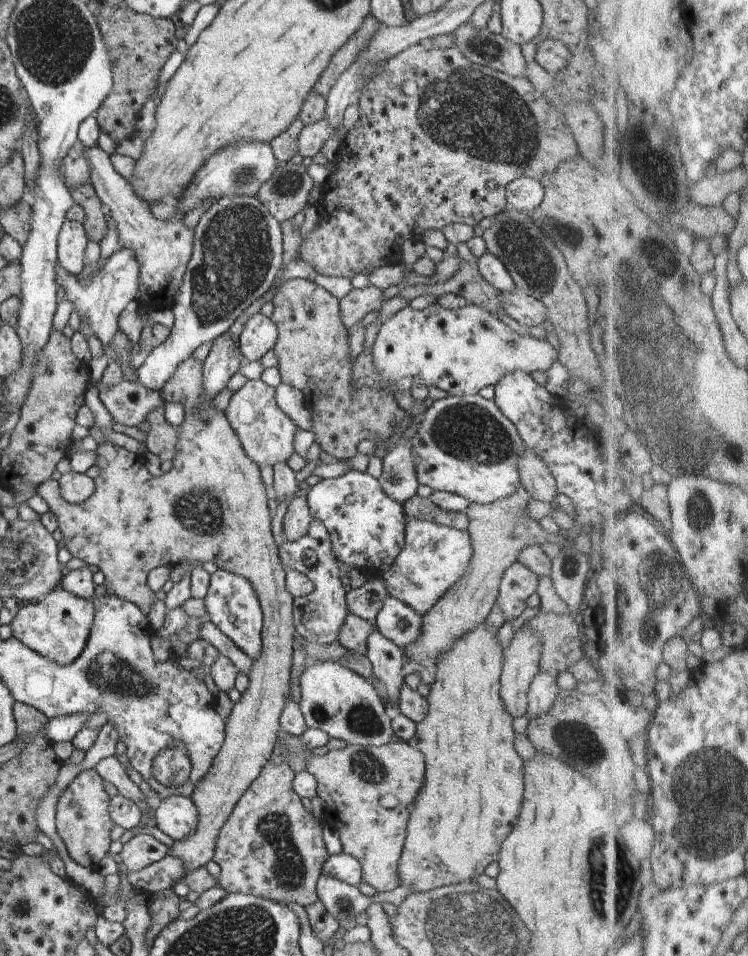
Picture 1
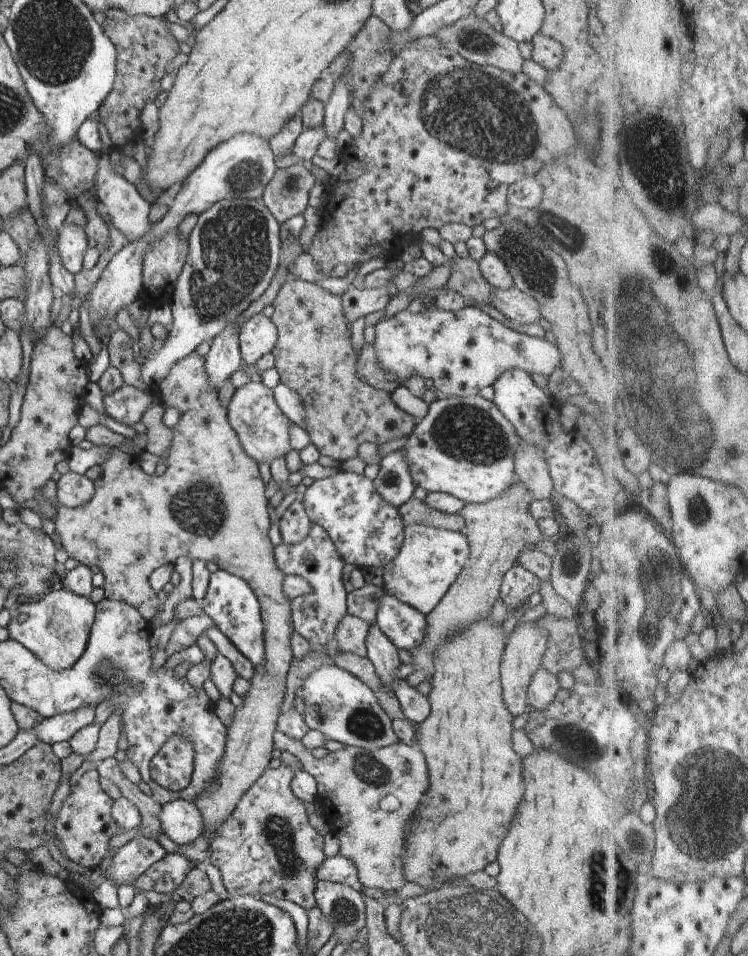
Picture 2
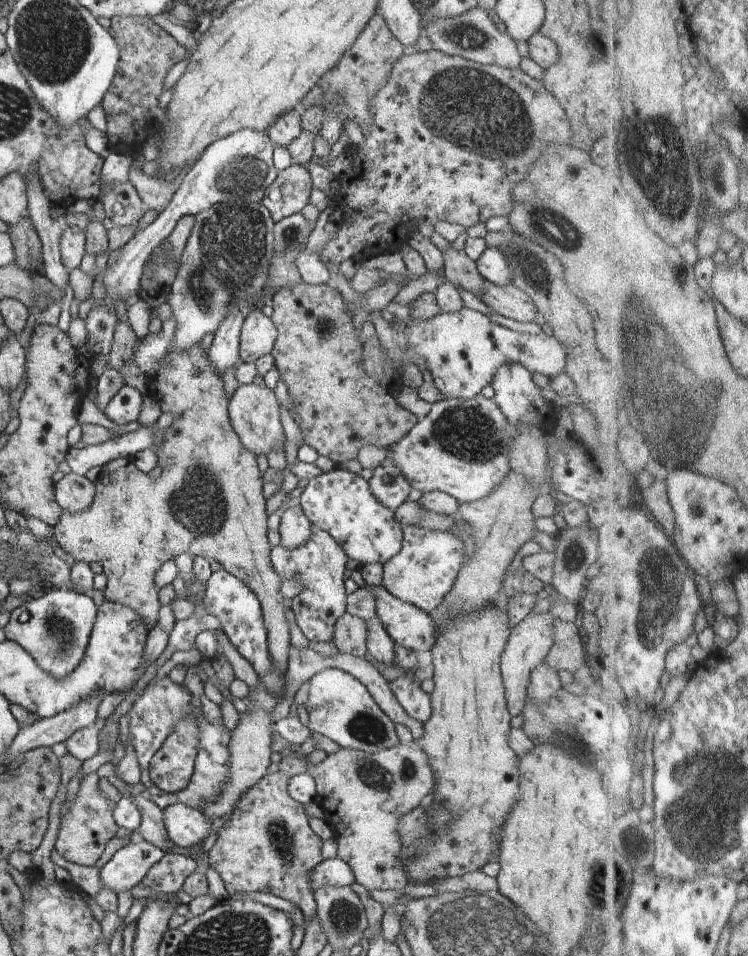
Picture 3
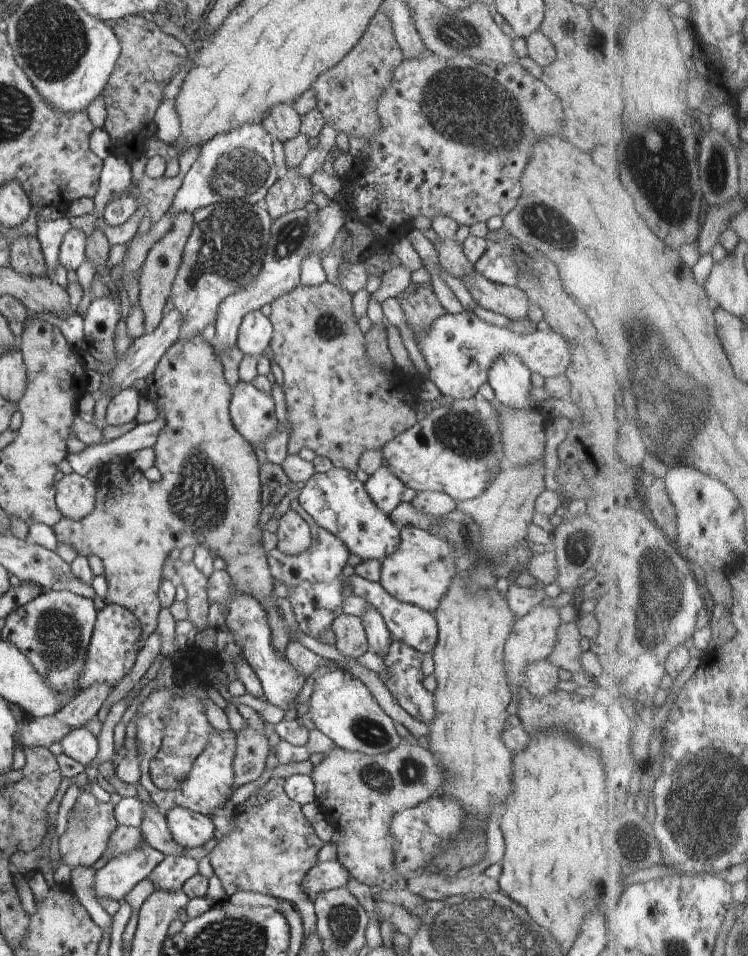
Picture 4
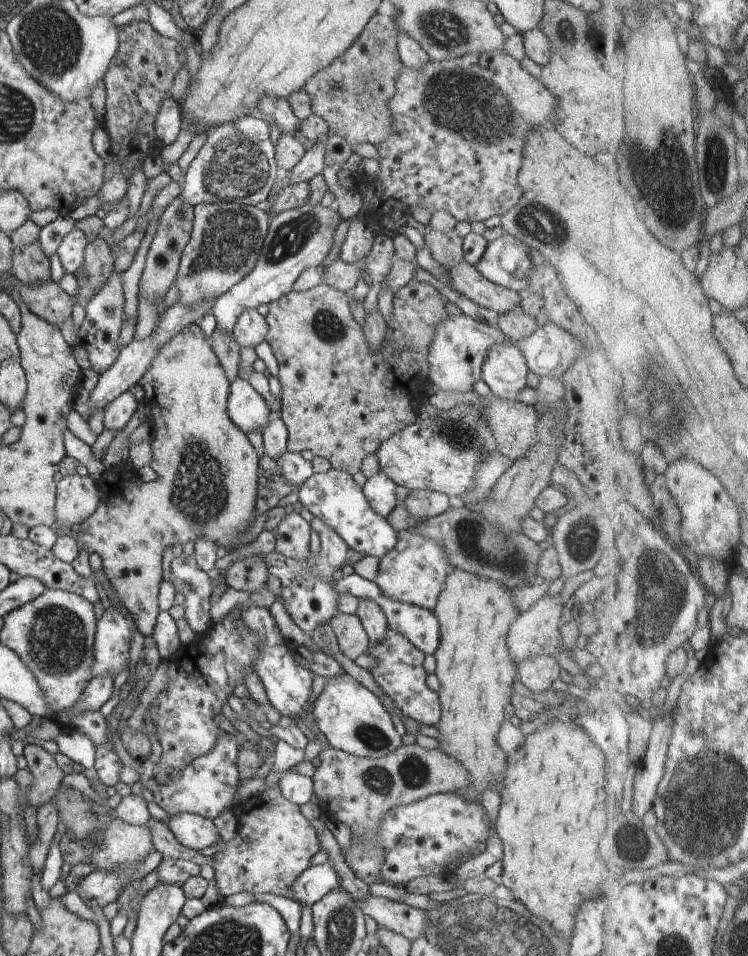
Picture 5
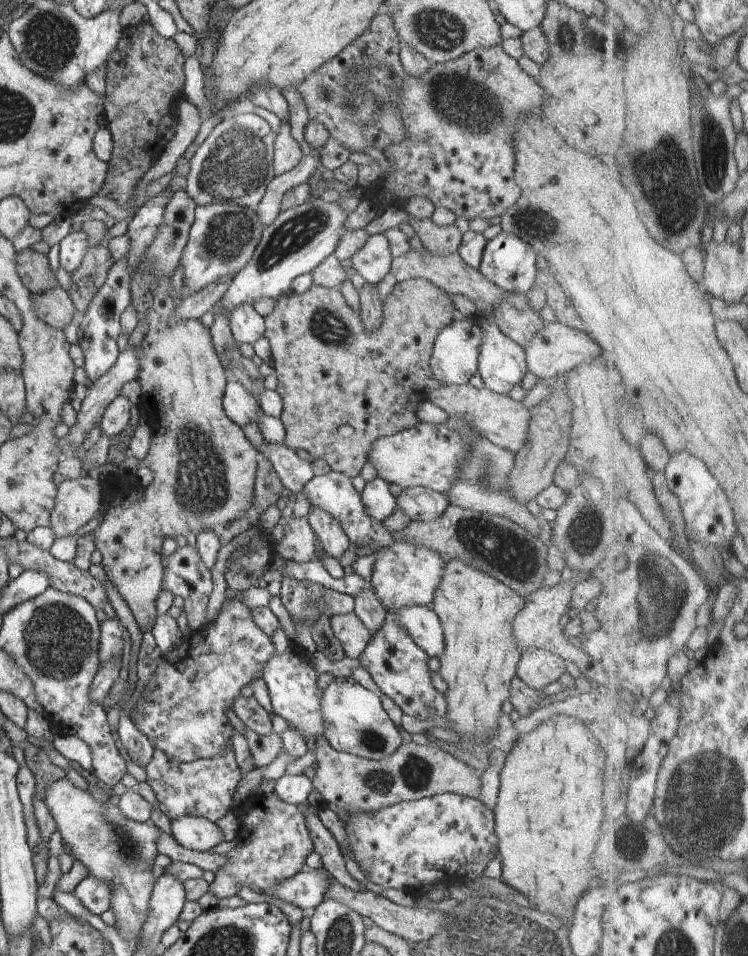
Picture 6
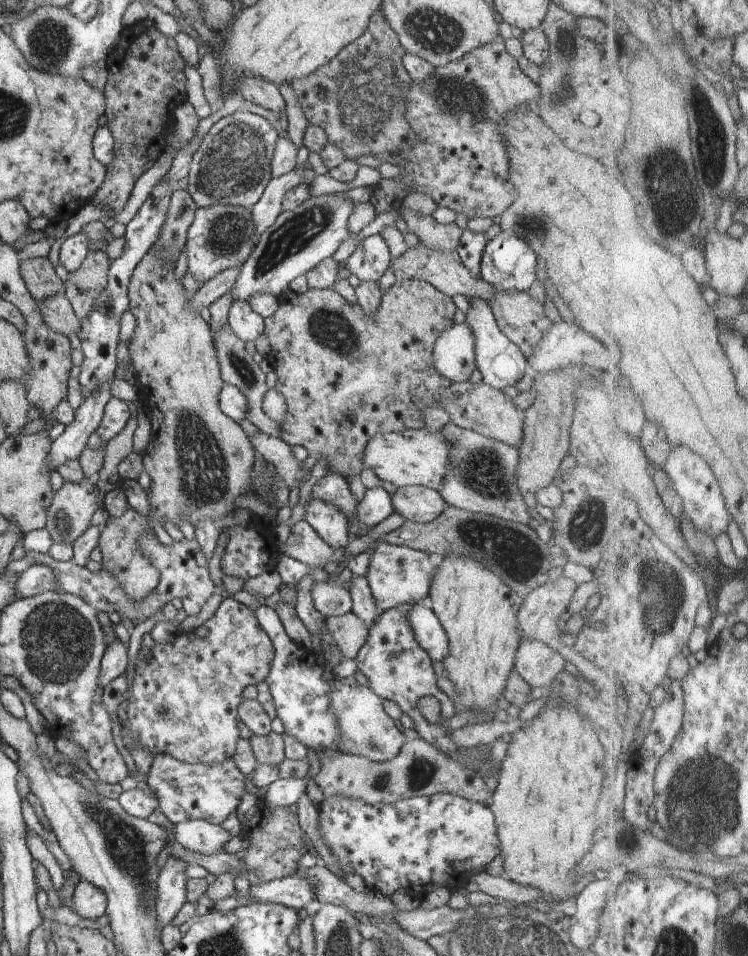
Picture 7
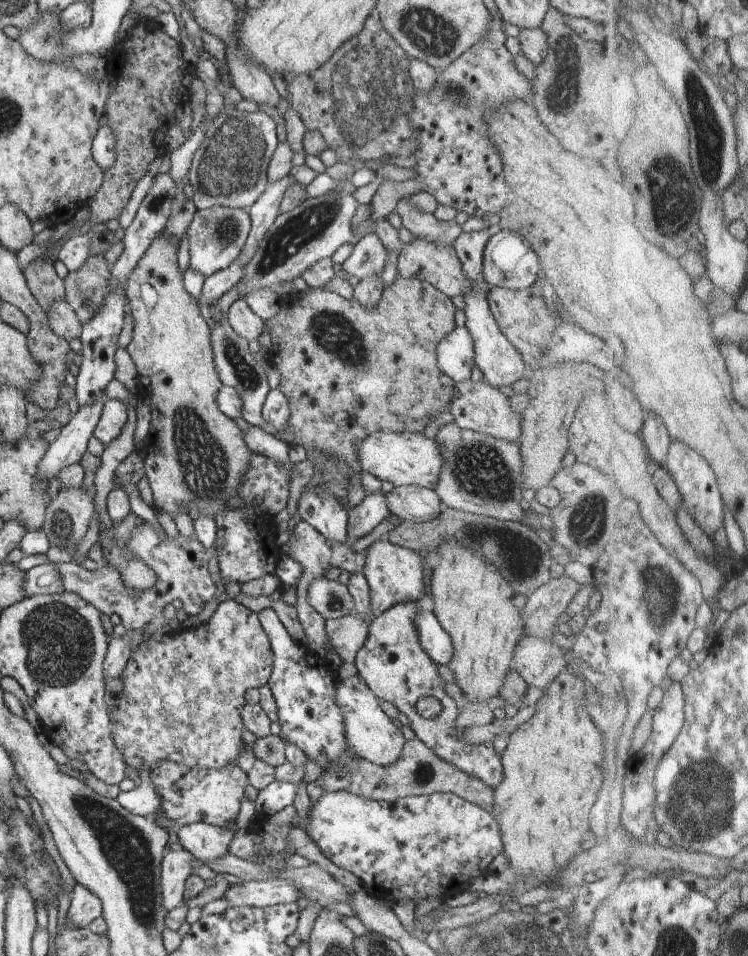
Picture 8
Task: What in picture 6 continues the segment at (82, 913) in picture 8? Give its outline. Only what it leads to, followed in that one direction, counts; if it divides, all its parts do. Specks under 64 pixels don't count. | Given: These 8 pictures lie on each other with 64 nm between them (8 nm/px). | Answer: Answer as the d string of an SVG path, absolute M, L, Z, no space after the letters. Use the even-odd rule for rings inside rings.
M88 875L73 890L74 896L80 899L81 904L90 913L100 916L102 912L109 909L110 886L108 882L100 882L94 876Z

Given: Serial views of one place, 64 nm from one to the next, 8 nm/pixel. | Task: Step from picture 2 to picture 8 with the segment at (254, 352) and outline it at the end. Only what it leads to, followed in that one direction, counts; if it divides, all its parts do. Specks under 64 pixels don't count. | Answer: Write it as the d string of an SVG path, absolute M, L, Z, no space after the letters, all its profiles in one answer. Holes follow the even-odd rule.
M245 298L236 299L228 310L227 319L232 328L247 341L254 340L262 334L265 320L248 306Z

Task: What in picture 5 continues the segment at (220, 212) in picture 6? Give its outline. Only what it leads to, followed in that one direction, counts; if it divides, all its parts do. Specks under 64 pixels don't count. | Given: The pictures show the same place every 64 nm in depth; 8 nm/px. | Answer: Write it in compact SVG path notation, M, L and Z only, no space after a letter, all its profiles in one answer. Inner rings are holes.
M239 201L198 204L193 207L193 214L191 236L184 247L175 280L180 292L178 303L187 306L217 299L252 272L271 220L261 206L248 208Z

